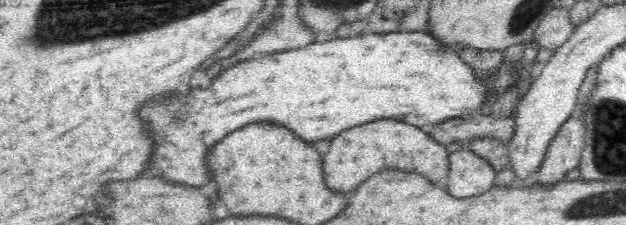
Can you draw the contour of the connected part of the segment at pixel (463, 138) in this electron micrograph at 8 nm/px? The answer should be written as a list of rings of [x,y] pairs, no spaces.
[[[476,112],[462,118],[450,118],[424,129],[432,139],[440,141],[445,147],[451,142],[468,143],[478,137],[498,139],[508,145],[514,136],[514,115],[496,118],[491,114]]]

